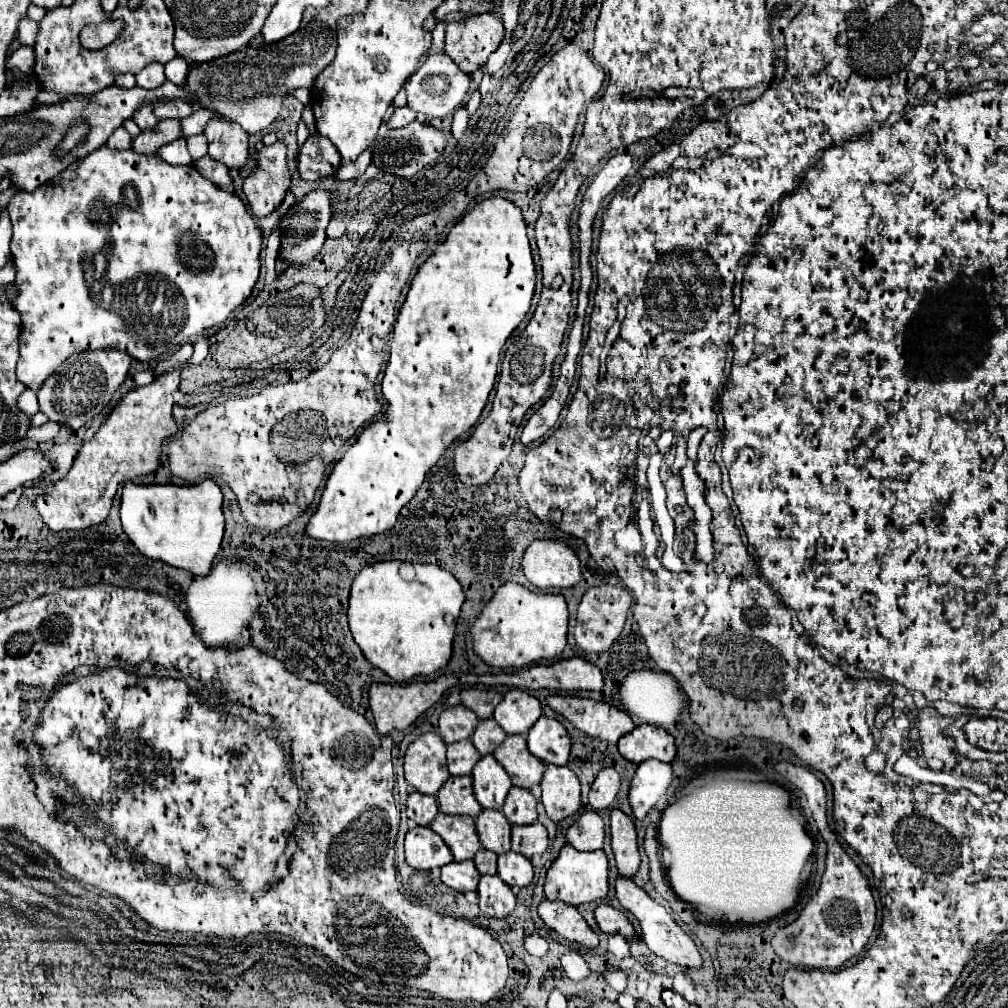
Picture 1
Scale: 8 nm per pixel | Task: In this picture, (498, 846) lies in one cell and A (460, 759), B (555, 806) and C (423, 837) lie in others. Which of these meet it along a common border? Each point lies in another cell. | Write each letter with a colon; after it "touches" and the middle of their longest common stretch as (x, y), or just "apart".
A: apart
B: apart
C: apart

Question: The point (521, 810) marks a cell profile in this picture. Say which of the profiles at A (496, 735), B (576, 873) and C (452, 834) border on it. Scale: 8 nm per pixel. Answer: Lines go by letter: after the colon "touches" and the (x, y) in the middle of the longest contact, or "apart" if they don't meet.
A: apart
B: apart
C: apart

